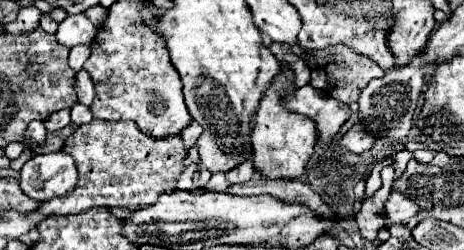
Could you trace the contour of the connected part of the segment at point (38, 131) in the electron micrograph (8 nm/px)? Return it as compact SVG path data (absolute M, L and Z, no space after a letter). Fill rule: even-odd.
M31 121L25 131L25 143L27 145L43 145L47 139L47 129L43 121Z

